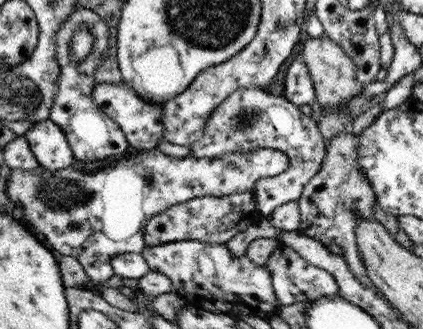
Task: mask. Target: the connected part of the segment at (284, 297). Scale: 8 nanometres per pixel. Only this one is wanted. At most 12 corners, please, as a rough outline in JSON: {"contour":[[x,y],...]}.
{"contour":[[279,243],[265,267],[282,306],[335,296],[335,278]]}

